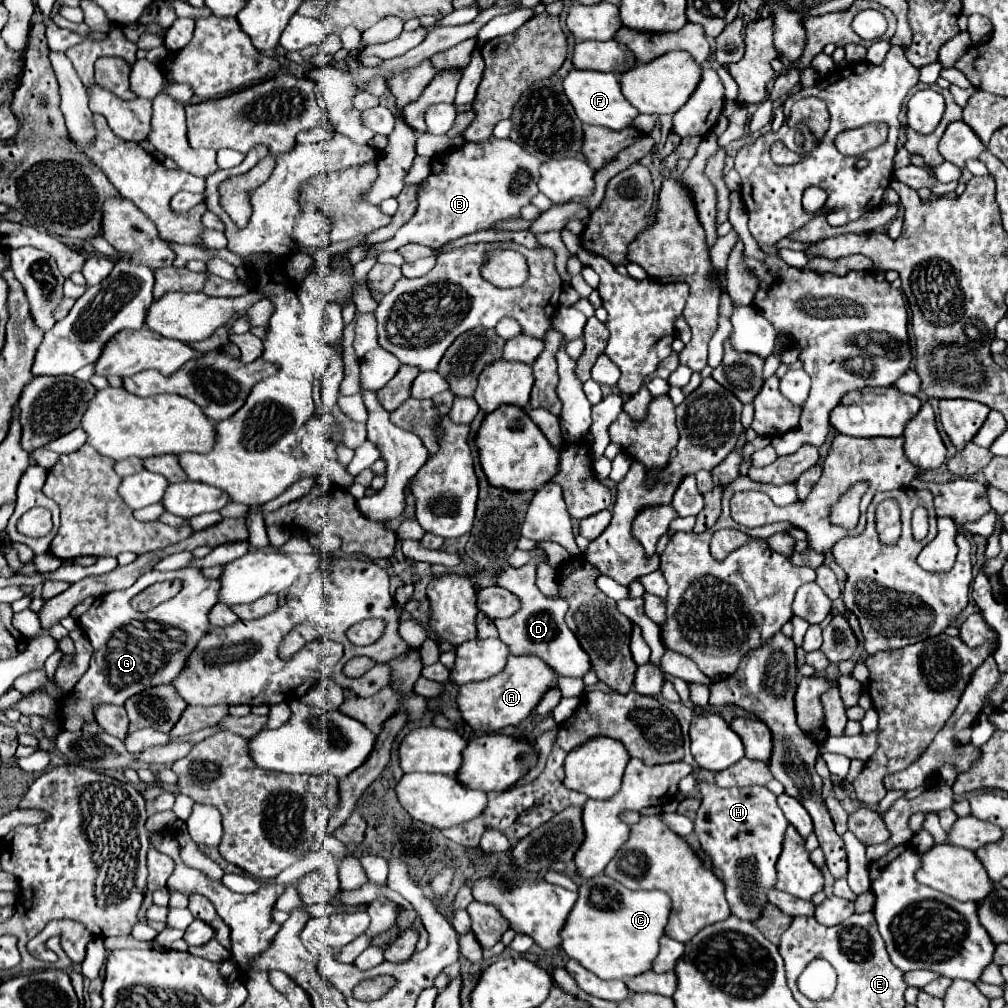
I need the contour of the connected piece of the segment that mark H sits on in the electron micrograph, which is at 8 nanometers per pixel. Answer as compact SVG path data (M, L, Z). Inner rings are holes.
M699 781L701 789L701 807L697 811L695 819L695 835L701 843L701 847L711 855L715 869L723 873L725 883L725 895L731 905L731 913L739 919L753 921L759 917L763 905L767 905L767 889L775 885L775 861L781 853L781 841L783 833L787 829L787 821L783 811L777 805L777 797L767 787L731 787L723 789L717 783Z

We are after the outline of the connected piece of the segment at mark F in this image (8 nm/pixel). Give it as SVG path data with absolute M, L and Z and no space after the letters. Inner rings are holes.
M573 69L563 79L563 89L565 89L565 95L571 101L577 117L587 125L603 125L603 127L619 131L623 127L629 127L631 121L639 115L639 111L635 107L631 107L631 103L623 97L619 81L613 73Z

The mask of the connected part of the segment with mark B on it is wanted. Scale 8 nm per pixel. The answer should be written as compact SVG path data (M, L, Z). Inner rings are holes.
M495 137L481 143L469 141L463 149L437 155L417 197L419 207L415 217L403 225L393 239L369 247L367 257L383 251L397 251L407 243L441 247L445 239L459 239L481 229L491 229L501 219L519 217L519 209L539 193L539 165L541 161L531 157L515 141Z

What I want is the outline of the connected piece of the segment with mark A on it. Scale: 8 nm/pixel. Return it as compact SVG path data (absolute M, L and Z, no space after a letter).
M515 657L507 659L507 667L481 683L471 683L469 687L459 687L457 707L463 721L473 731L497 733L503 727L515 727L527 719L533 707L539 703L541 695L553 687L557 675L539 657Z

